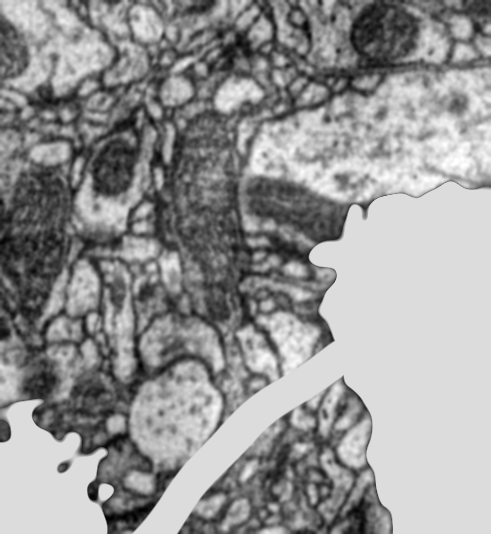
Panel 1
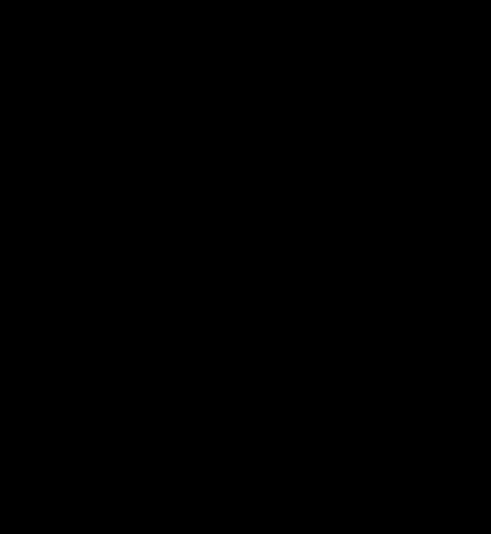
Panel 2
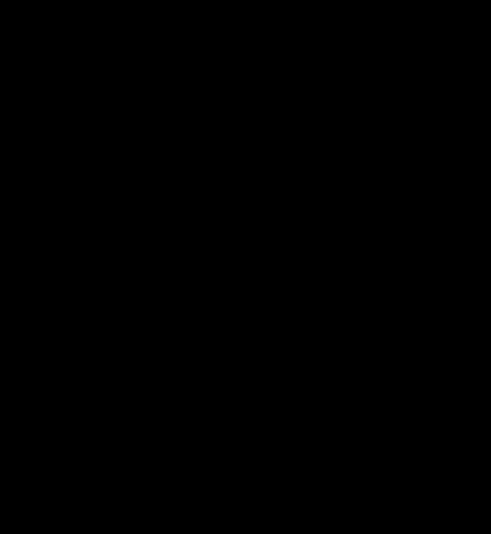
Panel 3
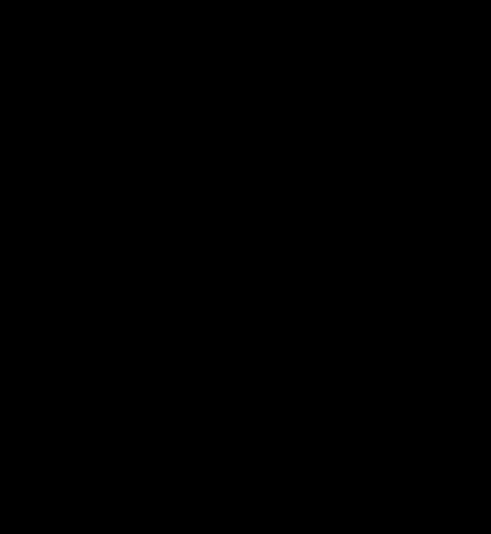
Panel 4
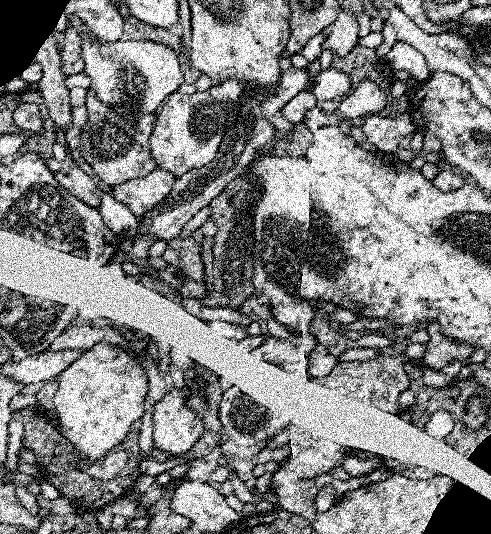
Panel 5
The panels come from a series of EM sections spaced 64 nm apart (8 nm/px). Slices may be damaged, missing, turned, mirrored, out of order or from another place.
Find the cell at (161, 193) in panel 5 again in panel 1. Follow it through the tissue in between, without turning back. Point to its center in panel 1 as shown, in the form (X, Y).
(83, 294)

